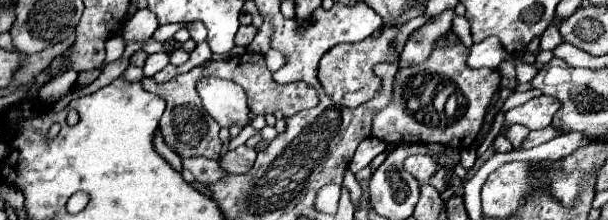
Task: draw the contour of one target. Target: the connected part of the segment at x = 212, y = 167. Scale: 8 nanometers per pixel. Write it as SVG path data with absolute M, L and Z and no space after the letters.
M201 157L183 159L183 167L189 169L195 175L195 179L203 185L215 183L217 179L225 177L225 171L219 167L219 161L211 161L211 159L201 159Z

